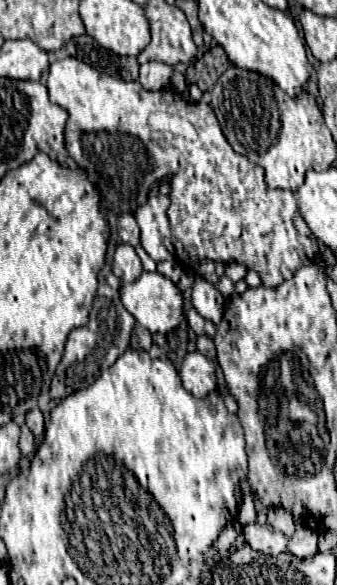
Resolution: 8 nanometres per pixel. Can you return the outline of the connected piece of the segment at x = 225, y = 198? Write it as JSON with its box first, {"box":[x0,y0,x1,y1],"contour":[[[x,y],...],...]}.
{"box":[45,56,319,288],"contour":[[[71,56],[49,64],[45,86],[51,102],[69,112],[65,126],[65,148],[69,156],[77,166],[87,170],[89,180],[99,188],[103,202],[113,210],[135,212],[137,206],[145,202],[151,186],[155,186],[155,182],[159,182],[165,174],[173,174],[171,206],[167,216],[173,238],[183,246],[187,268],[193,268],[201,258],[229,264],[231,254],[241,254],[237,262],[245,264],[249,270],[257,270],[263,286],[277,288],[283,280],[289,280],[297,268],[319,260],[317,242],[299,234],[295,228],[293,218],[297,214],[297,200],[293,192],[267,188],[263,170],[245,156],[233,152],[211,106],[187,102],[171,90],[145,92],[139,82],[123,82],[119,78],[99,74],[89,64]]]}

